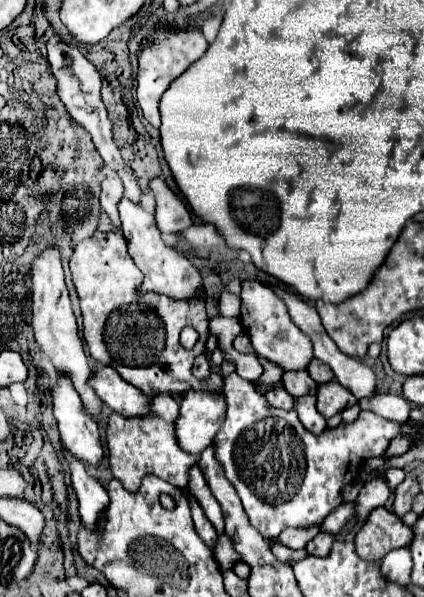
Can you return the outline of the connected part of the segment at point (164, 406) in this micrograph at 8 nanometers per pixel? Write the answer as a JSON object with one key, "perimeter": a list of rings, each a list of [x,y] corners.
{"perimeter":[[[157,395],[157,403],[153,403],[153,411],[139,419],[129,417],[125,419],[119,413],[113,413],[107,427],[107,445],[109,445],[109,465],[111,473],[123,483],[129,493],[137,493],[141,487],[141,479],[145,475],[157,475],[163,481],[179,487],[183,493],[191,495],[189,491],[189,469],[197,465],[197,457],[185,453],[175,437],[175,421],[179,417],[179,405],[169,395]]]}

